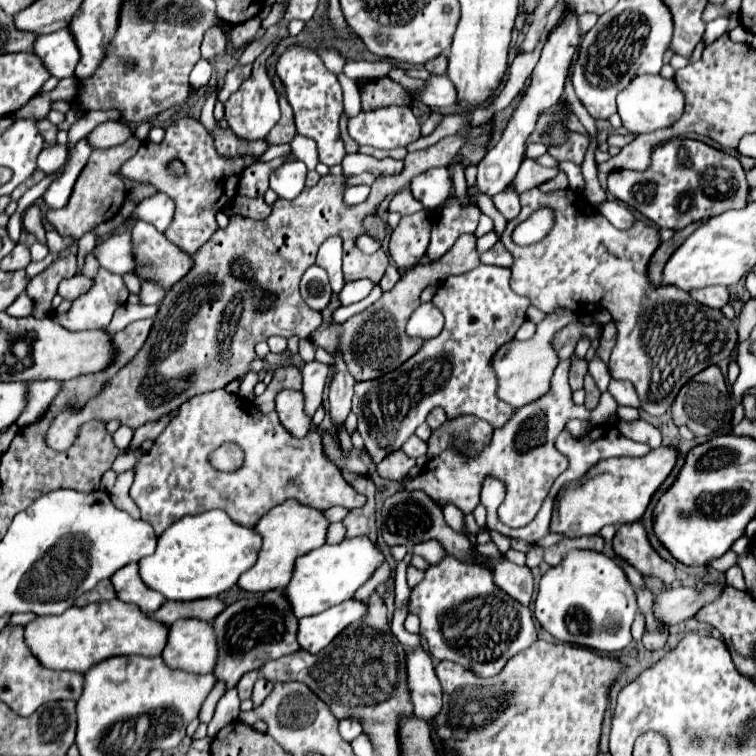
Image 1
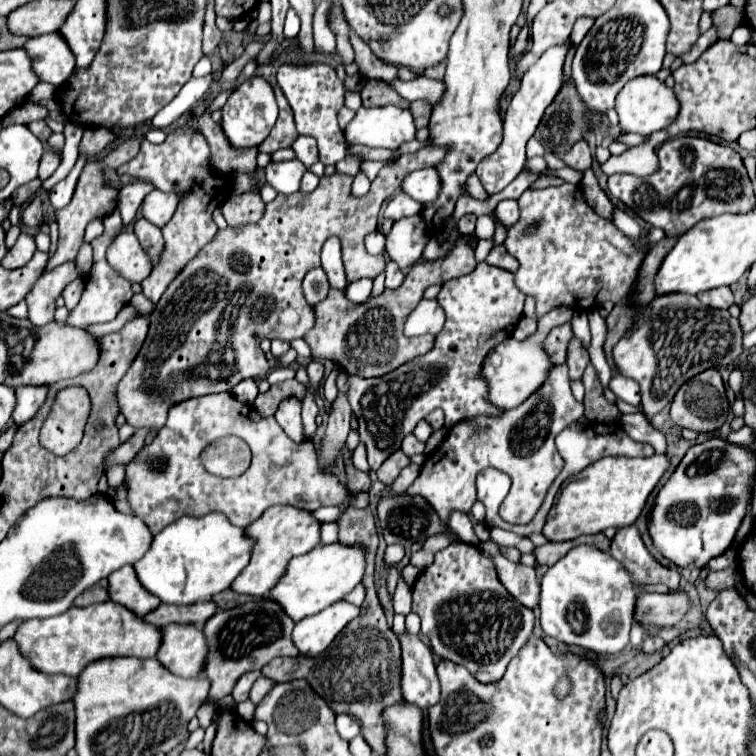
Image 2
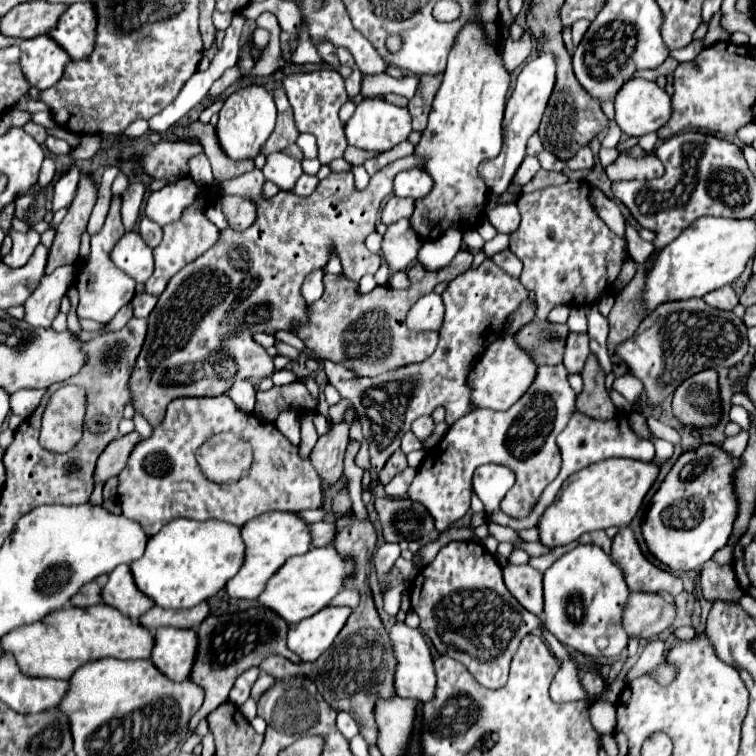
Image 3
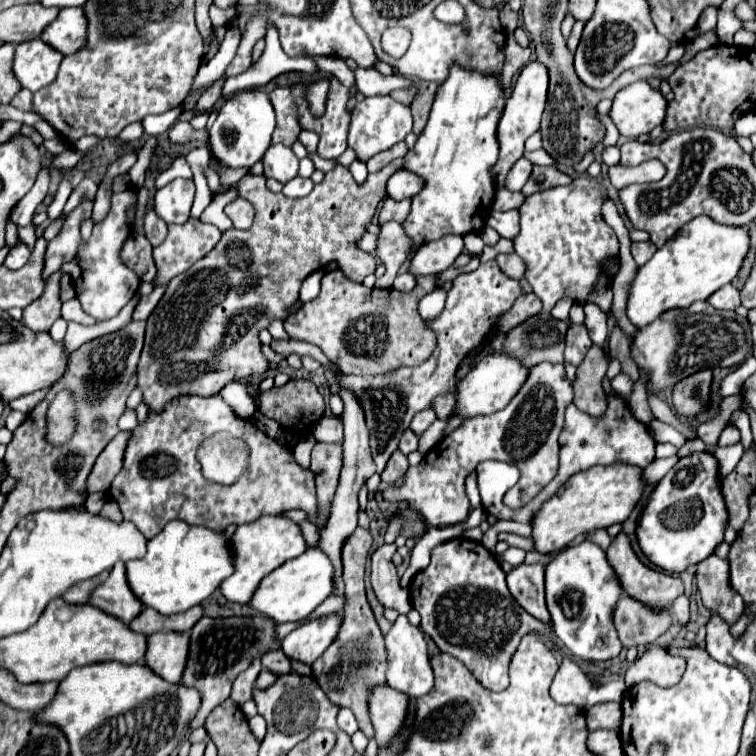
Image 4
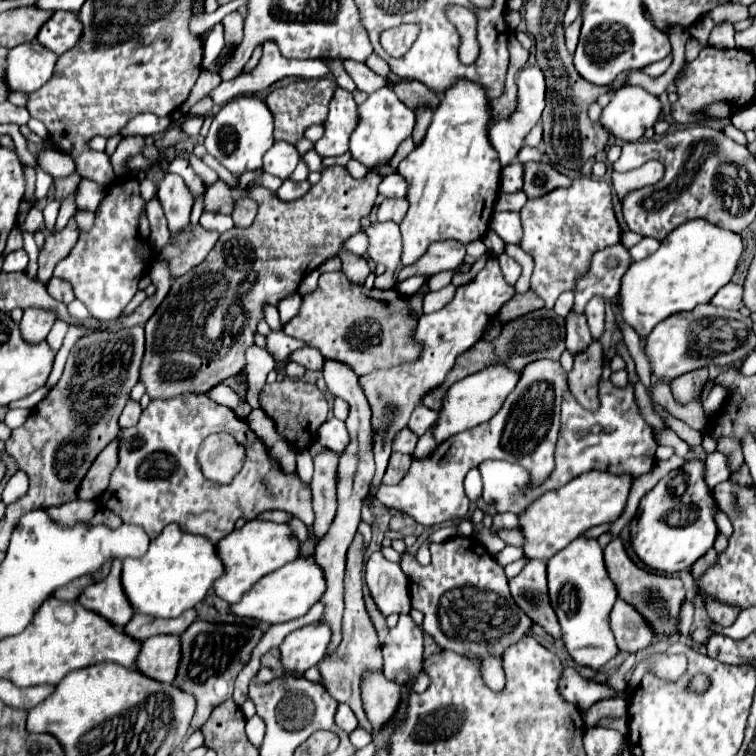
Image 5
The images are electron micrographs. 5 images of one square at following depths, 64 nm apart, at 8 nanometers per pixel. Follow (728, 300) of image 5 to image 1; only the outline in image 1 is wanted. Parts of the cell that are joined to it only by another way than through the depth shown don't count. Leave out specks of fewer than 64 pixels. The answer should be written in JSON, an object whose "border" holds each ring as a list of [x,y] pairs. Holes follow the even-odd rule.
{"border":[[[710,286],[710,288],[702,288],[702,290],[692,290],[690,296],[710,308],[722,308],[730,300],[728,288],[724,288],[724,286]]]}

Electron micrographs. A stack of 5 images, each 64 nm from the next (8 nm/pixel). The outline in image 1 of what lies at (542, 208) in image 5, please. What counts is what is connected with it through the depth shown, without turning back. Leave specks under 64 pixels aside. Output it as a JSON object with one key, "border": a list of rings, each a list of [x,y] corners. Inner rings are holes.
{"border":[[[532,188],[520,194],[520,204],[522,212],[508,222],[500,238],[514,256],[512,290],[530,298],[530,302],[546,314],[556,308],[588,312],[590,304],[606,308],[618,328],[618,340],[608,362],[610,374],[618,380],[630,380],[636,386],[646,414],[662,416],[668,412],[678,390],[692,376],[708,366],[730,360],[736,352],[736,324],[726,318],[722,310],[692,300],[692,296],[680,288],[650,286],[646,270],[652,254],[660,246],[656,228],[636,222],[630,230],[618,230],[572,188],[554,192]],[[542,206],[554,210],[554,228],[536,244],[514,244],[514,228]]]}

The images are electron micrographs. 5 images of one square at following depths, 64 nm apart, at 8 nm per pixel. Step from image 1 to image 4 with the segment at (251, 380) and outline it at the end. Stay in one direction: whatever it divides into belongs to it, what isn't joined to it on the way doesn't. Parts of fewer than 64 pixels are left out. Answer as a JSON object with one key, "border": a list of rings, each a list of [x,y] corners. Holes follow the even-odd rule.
{"border":[[[230,382],[230,384],[226,384],[226,388],[222,388],[220,390],[220,394],[218,394],[240,418],[244,418],[244,420],[250,420],[252,418],[252,414],[254,414],[254,402],[252,402],[252,398],[250,398],[250,394],[248,394],[248,388],[246,386],[242,386],[240,382]]]}

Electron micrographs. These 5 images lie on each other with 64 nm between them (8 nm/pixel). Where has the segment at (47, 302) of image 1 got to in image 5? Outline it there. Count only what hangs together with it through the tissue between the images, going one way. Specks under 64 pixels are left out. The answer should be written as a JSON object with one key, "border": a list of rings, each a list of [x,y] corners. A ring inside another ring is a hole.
{"border":[[[28,308],[24,310],[24,318],[20,320],[20,332],[24,340],[36,344],[48,336],[54,322],[56,322],[56,316],[50,310]]]}

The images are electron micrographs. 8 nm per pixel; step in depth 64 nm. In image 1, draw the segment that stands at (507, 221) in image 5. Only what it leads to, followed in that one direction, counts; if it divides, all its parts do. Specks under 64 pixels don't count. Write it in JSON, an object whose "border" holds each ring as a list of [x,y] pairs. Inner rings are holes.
{"border":[[[506,188],[504,192],[496,194],[494,198],[494,204],[498,208],[498,212],[506,218],[506,220],[514,220],[520,212],[520,202],[518,202],[518,194],[512,190],[512,188]]]}

